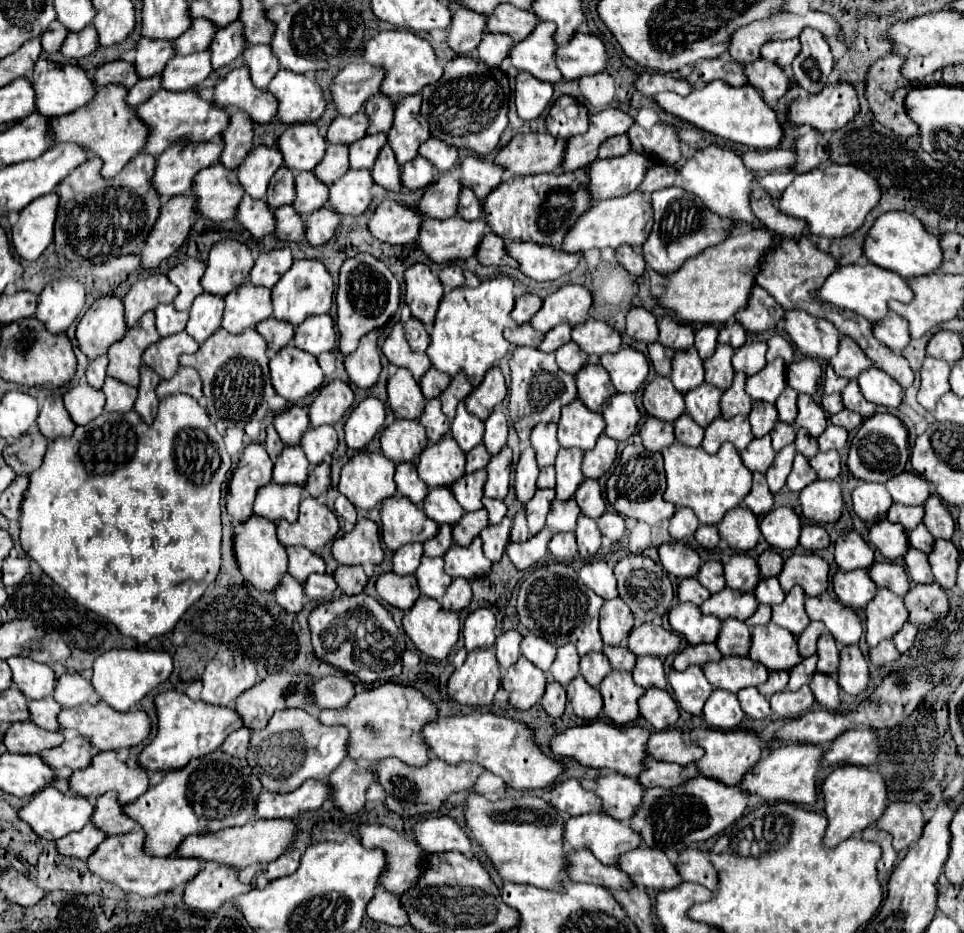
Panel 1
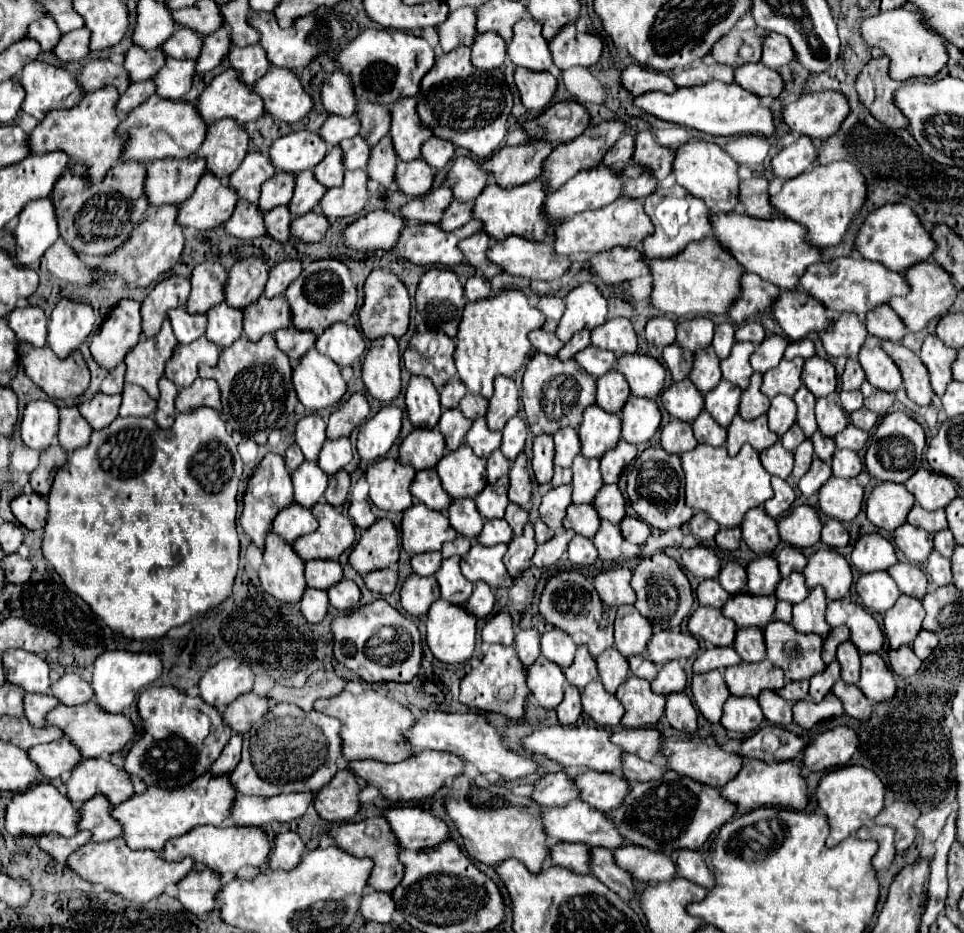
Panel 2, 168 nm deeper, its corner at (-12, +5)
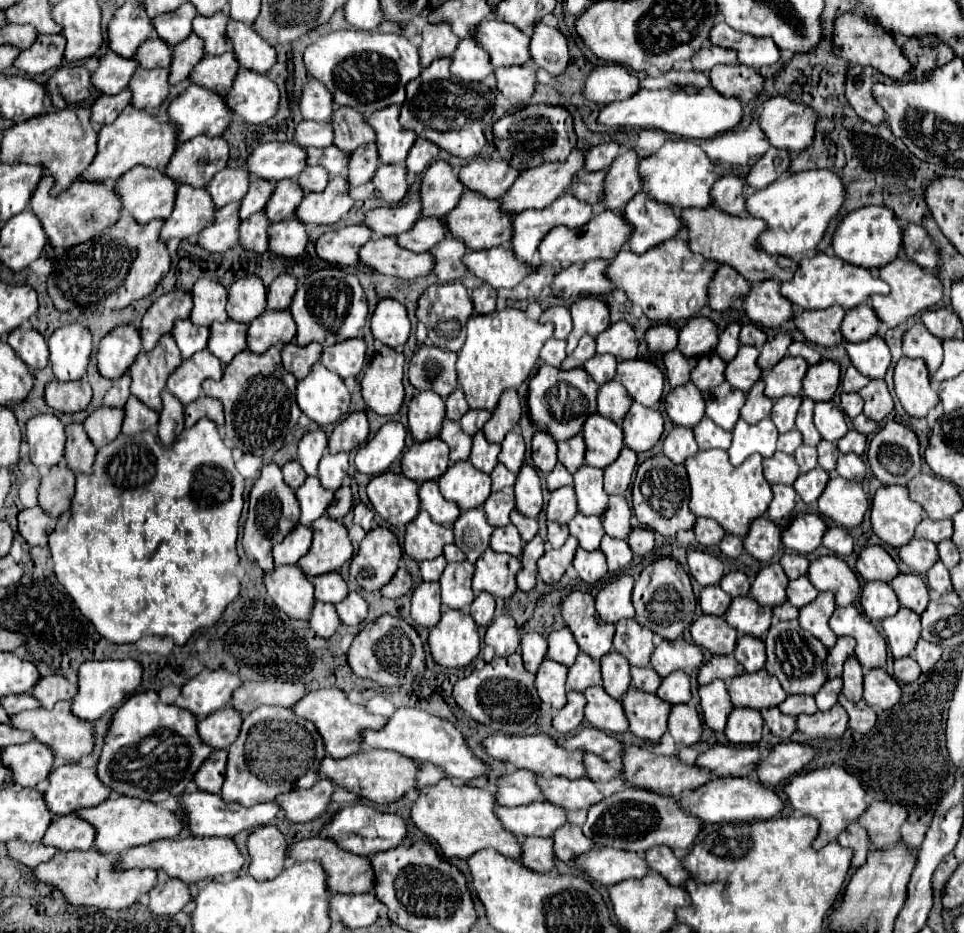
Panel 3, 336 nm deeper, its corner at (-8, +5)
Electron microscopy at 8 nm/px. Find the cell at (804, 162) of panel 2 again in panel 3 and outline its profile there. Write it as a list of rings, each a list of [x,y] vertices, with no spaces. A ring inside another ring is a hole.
[[[769,147],[765,155],[751,167],[751,171],[745,175],[745,183],[753,189],[765,189],[771,185],[779,175],[783,175],[789,167],[789,153],[783,149]]]

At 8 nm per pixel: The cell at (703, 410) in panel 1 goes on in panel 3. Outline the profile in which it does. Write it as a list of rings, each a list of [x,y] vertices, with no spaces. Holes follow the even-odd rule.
[[[727,381],[721,383],[719,387],[705,391],[703,393],[705,403],[707,403],[707,417],[713,419],[719,427],[725,431],[731,431],[739,419],[739,411],[745,405],[747,395],[735,387],[731,387]]]

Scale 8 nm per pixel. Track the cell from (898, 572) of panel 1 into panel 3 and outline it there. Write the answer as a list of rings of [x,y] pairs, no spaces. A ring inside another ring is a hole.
[[[901,573],[891,581],[893,591],[899,597],[901,607],[907,607],[911,611],[915,611],[917,615],[921,615],[929,603],[929,591],[925,581],[919,575],[911,575],[911,573]]]

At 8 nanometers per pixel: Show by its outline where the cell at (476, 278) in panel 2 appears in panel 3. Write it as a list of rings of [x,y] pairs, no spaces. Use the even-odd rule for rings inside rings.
[[[483,285],[481,289],[475,289],[473,291],[473,305],[475,305],[475,311],[479,315],[493,313],[497,309],[495,303],[497,303],[497,291],[493,287]]]

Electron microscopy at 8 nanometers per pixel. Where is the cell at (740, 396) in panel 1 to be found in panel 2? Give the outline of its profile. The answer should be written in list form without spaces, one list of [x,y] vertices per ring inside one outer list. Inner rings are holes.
[[[753,373],[753,375],[751,375],[751,383],[749,383],[749,387],[743,391],[741,403],[739,403],[739,415],[741,415],[743,419],[755,419],[755,417],[767,413],[771,401],[769,401],[769,397],[765,397],[765,395],[759,391],[759,387],[761,387],[761,373]]]

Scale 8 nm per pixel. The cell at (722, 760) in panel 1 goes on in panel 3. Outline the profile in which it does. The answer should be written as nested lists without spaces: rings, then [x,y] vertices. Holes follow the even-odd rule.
[[[627,747],[621,753],[621,761],[623,761],[621,777],[627,783],[641,787],[641,789],[647,789],[647,791],[653,791],[653,793],[661,793],[665,797],[673,797],[673,799],[679,799],[679,795],[693,791],[711,779],[705,771],[697,769],[695,765],[681,763],[677,757],[655,755],[651,749],[643,749],[643,747]]]

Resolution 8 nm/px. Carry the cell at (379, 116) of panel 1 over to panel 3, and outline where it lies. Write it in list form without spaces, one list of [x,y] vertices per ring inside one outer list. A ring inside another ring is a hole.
[[[339,107],[337,111],[333,111],[331,127],[335,135],[333,143],[345,153],[351,153],[361,145],[375,141],[373,129],[365,123],[365,117],[353,107]]]

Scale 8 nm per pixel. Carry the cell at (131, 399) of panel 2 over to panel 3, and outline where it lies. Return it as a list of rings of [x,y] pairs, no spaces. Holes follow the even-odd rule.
[[[129,397],[125,405],[125,421],[123,421],[123,433],[135,435],[137,431],[155,431],[159,423],[159,413],[145,407],[137,397]]]

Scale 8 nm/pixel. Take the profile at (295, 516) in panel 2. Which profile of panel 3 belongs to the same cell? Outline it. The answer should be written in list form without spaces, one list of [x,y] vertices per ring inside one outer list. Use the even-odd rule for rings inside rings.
[[[297,525],[283,543],[273,547],[275,565],[297,565],[297,561],[309,551],[311,547],[311,529]]]

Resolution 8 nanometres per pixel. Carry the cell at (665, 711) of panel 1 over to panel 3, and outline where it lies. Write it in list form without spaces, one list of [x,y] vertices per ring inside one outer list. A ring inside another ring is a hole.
[[[673,705],[669,715],[669,733],[677,745],[695,745],[703,733],[697,709],[693,705]]]

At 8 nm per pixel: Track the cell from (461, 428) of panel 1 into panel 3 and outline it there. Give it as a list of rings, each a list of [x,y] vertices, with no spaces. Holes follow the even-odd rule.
[[[479,431],[475,437],[473,437],[473,451],[471,451],[471,457],[469,461],[483,473],[491,473],[493,467],[499,463],[497,461],[497,455],[499,455],[501,447],[499,445],[493,445],[485,439],[483,431]]]

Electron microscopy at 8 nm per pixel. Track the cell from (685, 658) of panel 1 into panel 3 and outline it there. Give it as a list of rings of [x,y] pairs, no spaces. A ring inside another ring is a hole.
[[[715,655],[711,657],[709,663],[701,665],[699,669],[699,685],[709,685],[713,679],[723,679],[729,681],[737,675],[743,675],[745,669],[733,655]]]

